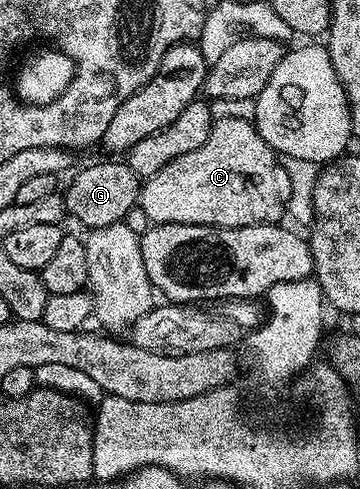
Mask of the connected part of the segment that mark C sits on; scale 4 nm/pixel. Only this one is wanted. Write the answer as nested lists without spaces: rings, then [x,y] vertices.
[[[227,117],[213,121],[211,137],[207,137],[199,149],[183,153],[183,157],[175,157],[171,165],[163,165],[159,173],[144,180],[139,205],[153,225],[182,223],[204,227],[250,227],[260,223],[280,224],[286,218],[290,197],[291,182],[277,152],[269,148],[267,141],[263,141],[252,122]]]

